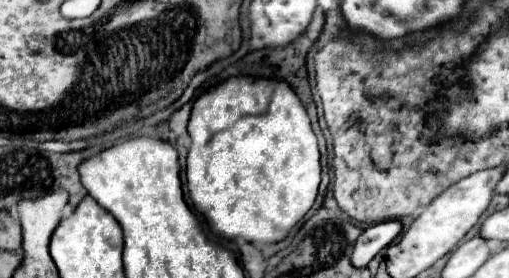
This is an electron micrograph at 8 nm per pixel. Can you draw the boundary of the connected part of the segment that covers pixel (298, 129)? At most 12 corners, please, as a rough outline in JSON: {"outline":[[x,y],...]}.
{"outline":[[287,81],[197,97],[189,197],[213,233],[275,243],[321,173]]}

